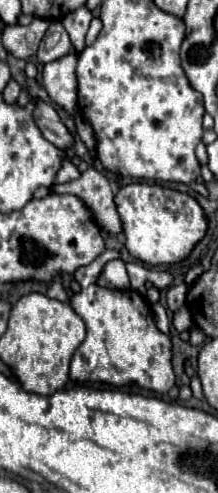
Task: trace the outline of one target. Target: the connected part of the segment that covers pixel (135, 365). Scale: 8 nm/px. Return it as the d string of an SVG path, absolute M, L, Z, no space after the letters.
M105 250L99 260L87 268L75 272L75 280L81 284L81 292L73 294L71 308L81 316L87 326L87 338L75 350L71 360L71 380L125 386L139 384L141 388L167 394L175 386L175 372L171 366L171 340L159 332L149 302L137 290L119 290L99 284L99 274L107 262L117 260L117 250Z

